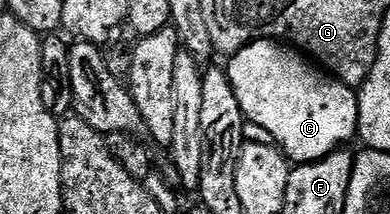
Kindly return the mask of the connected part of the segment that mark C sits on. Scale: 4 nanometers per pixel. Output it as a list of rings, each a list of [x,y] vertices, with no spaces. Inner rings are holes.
[[[259,40],[256,42],[249,42],[240,52],[229,55],[227,62],[230,63],[225,63],[224,69],[227,76],[230,77],[231,84],[234,85],[234,91],[240,100],[240,108],[242,109],[242,113],[246,116],[246,121],[260,124],[260,128],[272,132],[274,145],[286,155],[291,163],[301,164],[304,162],[315,162],[316,160],[320,160],[324,156],[328,156],[333,150],[345,147],[347,143],[349,143],[346,141],[348,141],[350,137],[353,139],[355,135],[357,135],[358,95],[355,87],[344,84],[339,78],[335,78],[333,74],[327,72],[325,69],[319,68],[305,53],[299,52],[293,45],[283,44],[278,40]]]

